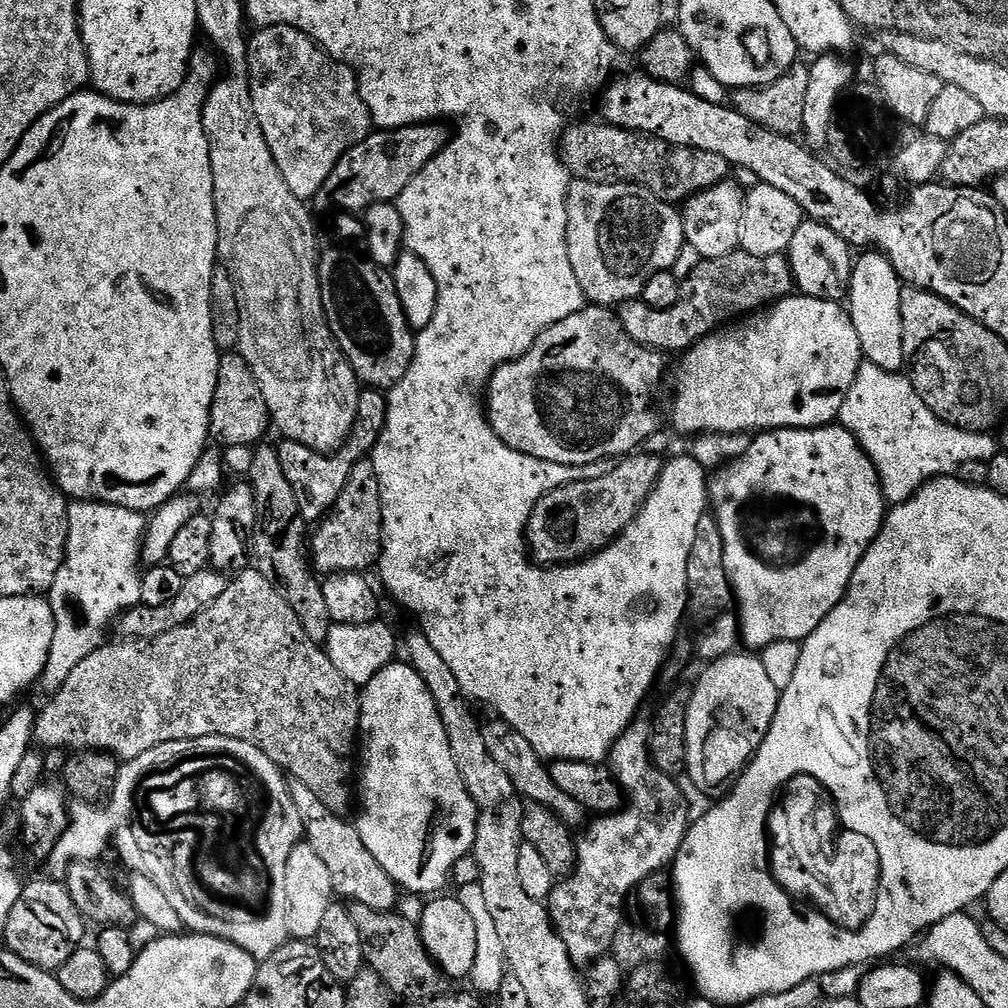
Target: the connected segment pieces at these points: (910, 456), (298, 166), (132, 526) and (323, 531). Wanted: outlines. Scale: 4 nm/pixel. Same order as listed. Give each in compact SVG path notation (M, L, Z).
M867 362L861 363L854 386L850 386L846 402L842 402L838 420L855 434L856 441L871 458L880 475L884 499L892 506L904 504L929 480L959 473L966 462L992 460L998 451L995 435L967 432L939 420L934 410L922 402L907 375L887 372Z
M286 22L272 23L276 24L251 33L248 41L248 81L254 98L254 114L258 114L258 126L266 134L266 146L270 146L278 170L282 170L290 194L312 202L336 163L373 131L372 115L360 93L360 81L351 68L335 60L302 30Z
M99 500L69 503L66 554L58 578L54 578L54 586L46 594L56 629L42 677L45 693L62 690L70 670L104 645L108 623L140 603L145 527L146 516L142 512L101 504Z
M364 458L357 462L353 468L349 467L346 479L343 481L336 504L319 521L316 533L310 536L310 559L320 574L333 572L367 573L368 567L375 565L380 559L380 549L384 546L384 523L382 522L382 494L378 486L378 474L374 474L374 462Z

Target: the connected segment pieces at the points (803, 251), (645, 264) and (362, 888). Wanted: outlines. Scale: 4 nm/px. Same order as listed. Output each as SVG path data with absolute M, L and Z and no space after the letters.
M805 219L804 223L794 230L794 238L790 238L790 246L786 255L792 267L795 287L803 295L837 302L847 297L848 287L852 281L854 249L838 234L834 234L830 226L820 224L816 220Z
M578 179L569 183L566 246L570 266L574 266L574 278L578 278L578 286L582 286L585 301L596 306L619 306L627 300L640 299L646 282L650 282L654 274L677 267L685 243L683 215L641 185L595 184Z
M301 789L294 794L294 800L303 818L302 828L307 844L311 846L318 858L326 863L326 868L330 871L333 893L339 897L341 895L341 899L365 904L379 912L393 911L397 907L395 905L396 895L398 895L396 884L388 877L386 870L378 866L378 862L366 849L355 825L341 816L334 815L310 790Z

